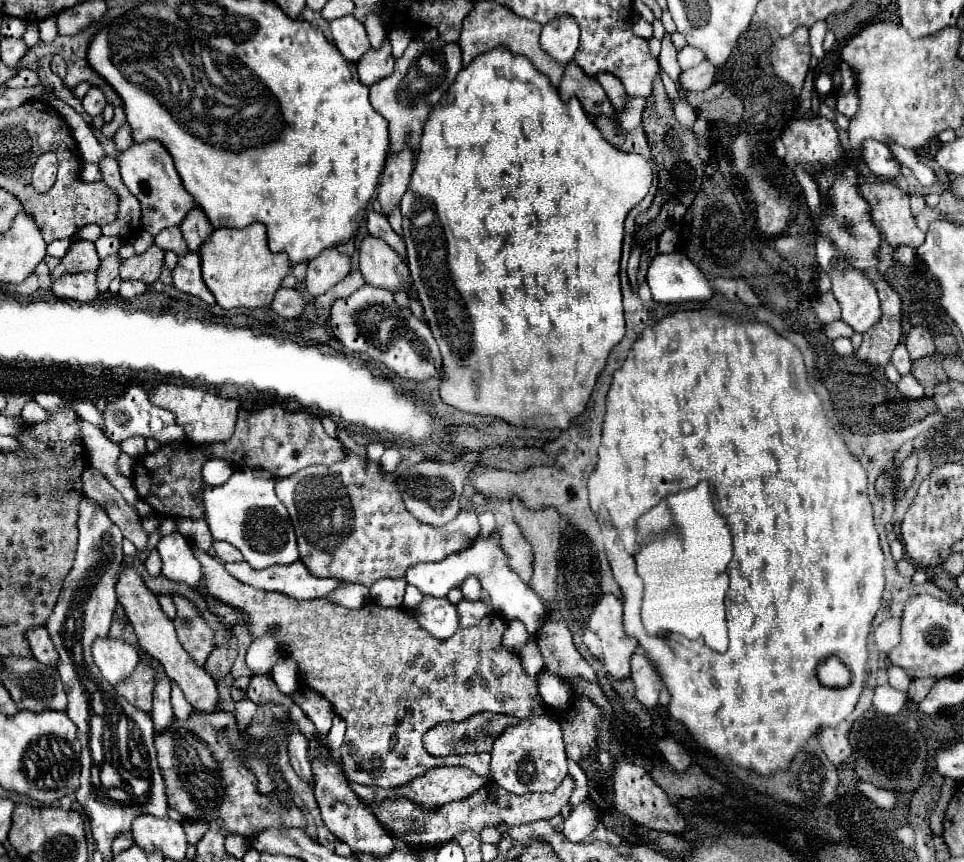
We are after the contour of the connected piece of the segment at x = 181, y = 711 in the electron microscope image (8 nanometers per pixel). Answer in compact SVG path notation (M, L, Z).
M175 682L171 684L171 704L173 704L173 712L179 720L185 720L193 712L193 706L185 700L181 688Z

